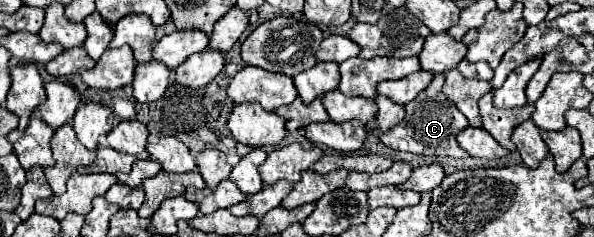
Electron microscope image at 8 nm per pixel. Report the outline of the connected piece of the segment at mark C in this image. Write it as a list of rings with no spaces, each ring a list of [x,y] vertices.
[[[435,74],[433,82],[421,92],[417,94],[415,100],[407,102],[405,108],[405,118],[403,122],[399,122],[397,126],[393,126],[393,130],[387,130],[385,134],[381,134],[381,142],[393,150],[403,150],[403,152],[413,152],[413,154],[429,154],[429,156],[451,156],[451,158],[467,158],[469,154],[457,144],[455,136],[467,128],[467,120],[463,118],[463,114],[455,108],[453,102],[449,102],[445,98],[445,94],[441,92],[445,78],[441,74]]]

